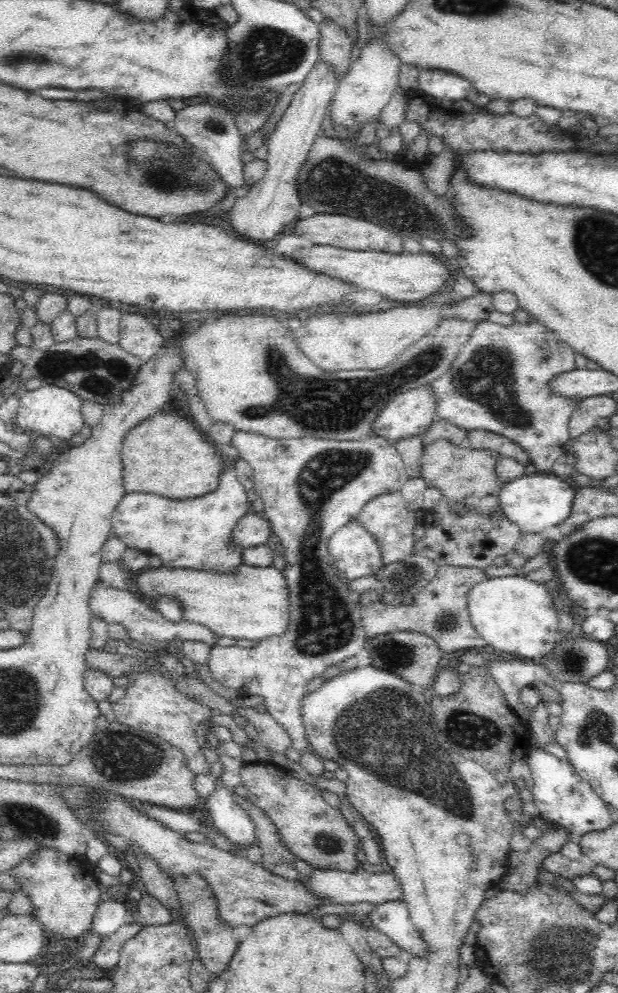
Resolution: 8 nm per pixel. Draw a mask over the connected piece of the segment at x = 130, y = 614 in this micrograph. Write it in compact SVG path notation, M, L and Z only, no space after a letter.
M100 580L90 590L88 606L93 620L104 621L108 624L121 624L126 629L126 639L129 642L161 646L164 643L171 644L173 639L180 638L182 641L198 640L214 646L212 639L217 637L211 630L200 624L185 620L176 623L170 622L153 605L138 600L132 593L111 588Z

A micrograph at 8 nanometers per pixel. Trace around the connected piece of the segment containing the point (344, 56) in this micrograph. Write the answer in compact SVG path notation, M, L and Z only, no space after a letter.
M328 17L317 23L320 31L319 59L337 70L336 77L340 80L351 66L350 53L353 40L338 23Z

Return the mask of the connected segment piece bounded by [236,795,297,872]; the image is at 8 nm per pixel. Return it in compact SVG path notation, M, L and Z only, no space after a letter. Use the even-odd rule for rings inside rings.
M237 795L236 797L241 808L248 811L248 815L252 817L252 822L255 824L255 842L262 851L259 863L272 872L274 866L278 866L282 862L292 863L296 860L297 858L282 844L271 819L256 809L254 805L250 805L250 801L246 797Z

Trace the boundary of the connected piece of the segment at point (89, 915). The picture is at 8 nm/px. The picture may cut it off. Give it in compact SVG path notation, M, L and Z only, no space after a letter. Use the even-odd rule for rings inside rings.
M38 847L30 851L20 862L17 862L7 873L14 878L18 888L31 901L33 915L44 928L58 932L66 939L76 938L89 930L100 902L100 883L95 876L96 866L83 855L65 855L48 847Z

